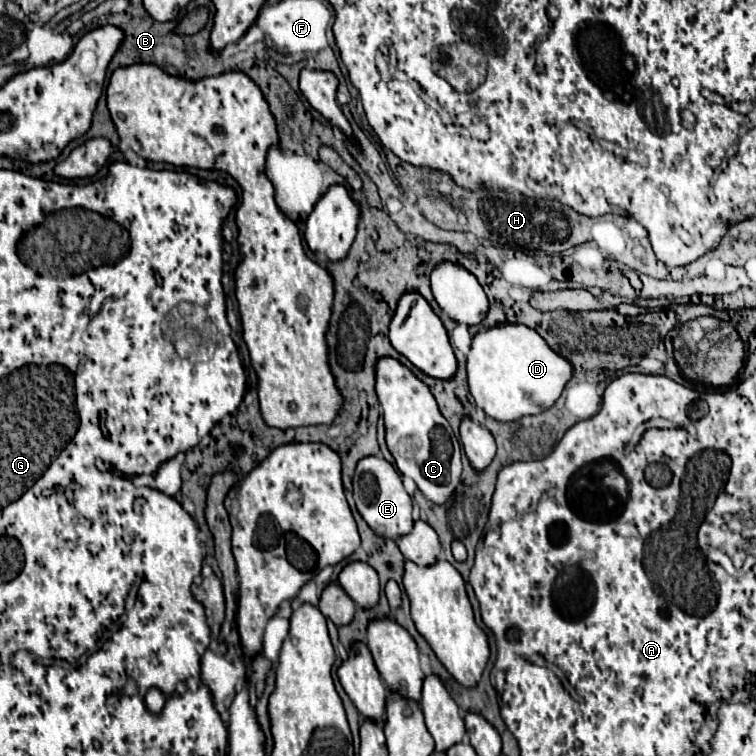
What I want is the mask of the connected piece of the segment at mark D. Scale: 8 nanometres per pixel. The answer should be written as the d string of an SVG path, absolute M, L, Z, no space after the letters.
M497 325L479 331L473 337L467 355L467 373L477 407L495 421L507 423L549 409L559 399L573 369L569 369L569 363L563 357L557 357L533 329L525 325Z

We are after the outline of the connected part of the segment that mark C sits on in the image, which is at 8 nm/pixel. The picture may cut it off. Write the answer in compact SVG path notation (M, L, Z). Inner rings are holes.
M397 359L377 363L377 395L385 413L385 439L401 475L411 477L435 505L445 505L461 479L461 445L441 415L429 387Z

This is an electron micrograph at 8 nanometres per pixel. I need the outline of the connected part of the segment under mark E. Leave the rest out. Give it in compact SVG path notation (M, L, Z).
M365 457L357 463L357 471L353 477L353 497L357 511L365 519L365 523L373 529L375 535L383 539L399 539L413 529L411 519L411 497L403 489L401 477L383 457Z

